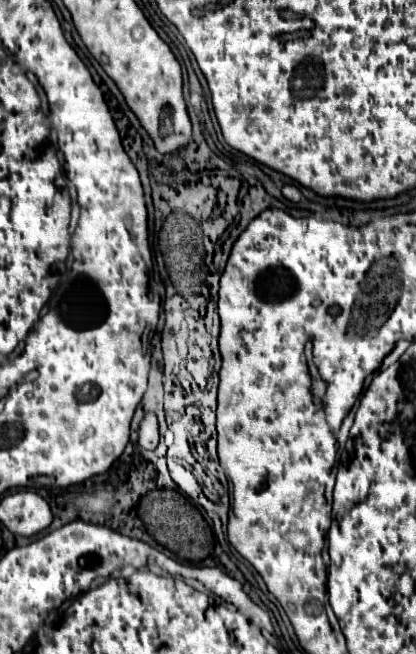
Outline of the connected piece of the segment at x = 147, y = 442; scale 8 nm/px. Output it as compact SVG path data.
M146 414L142 424L140 424L140 446L142 448L156 448L158 444L158 422L156 422L156 416L154 414Z

